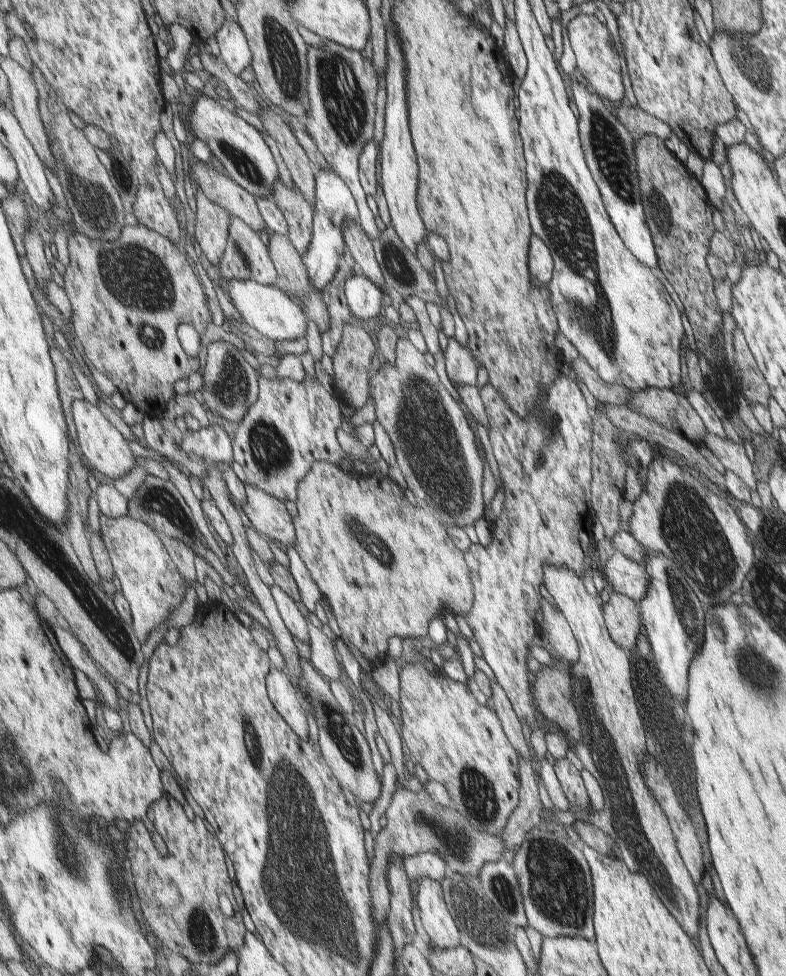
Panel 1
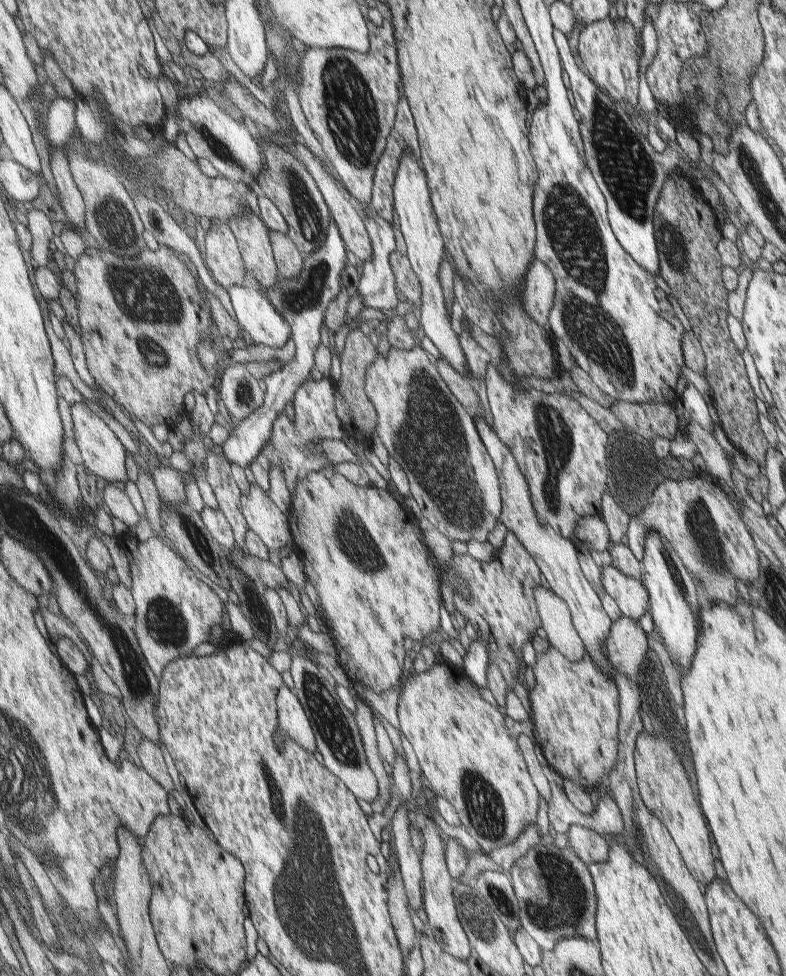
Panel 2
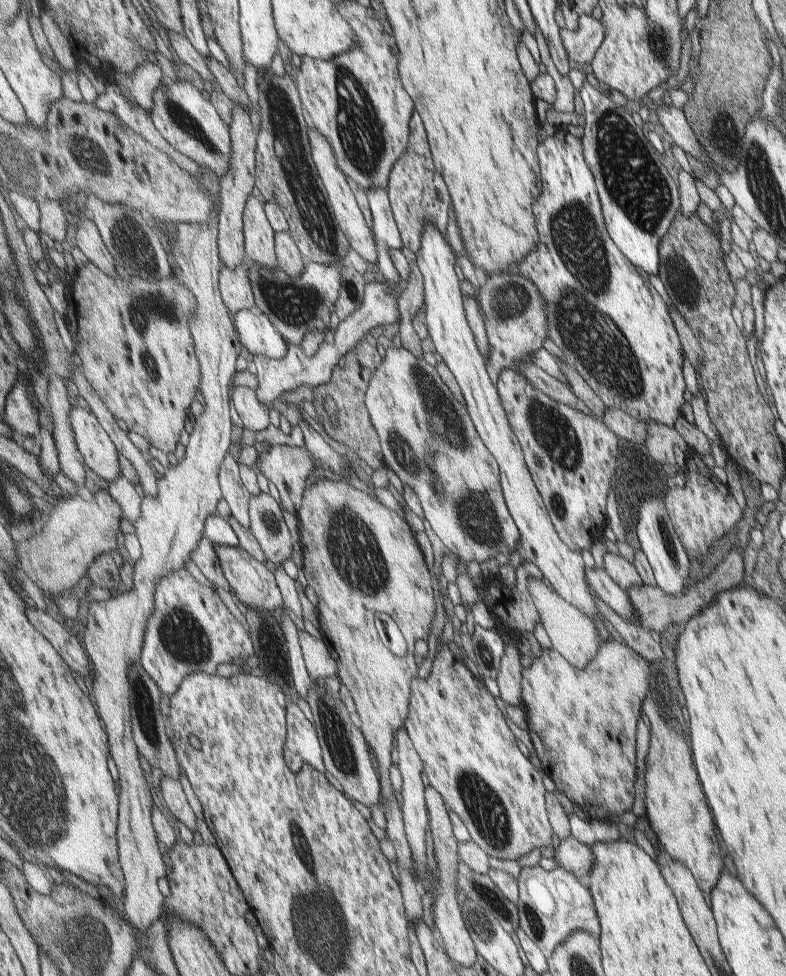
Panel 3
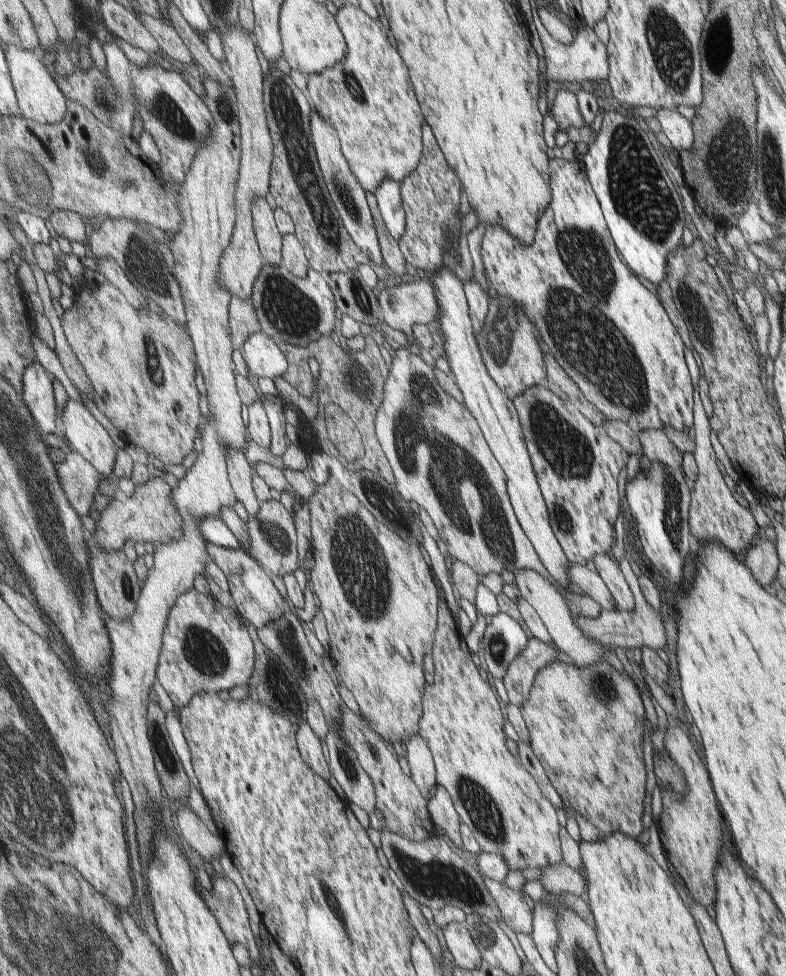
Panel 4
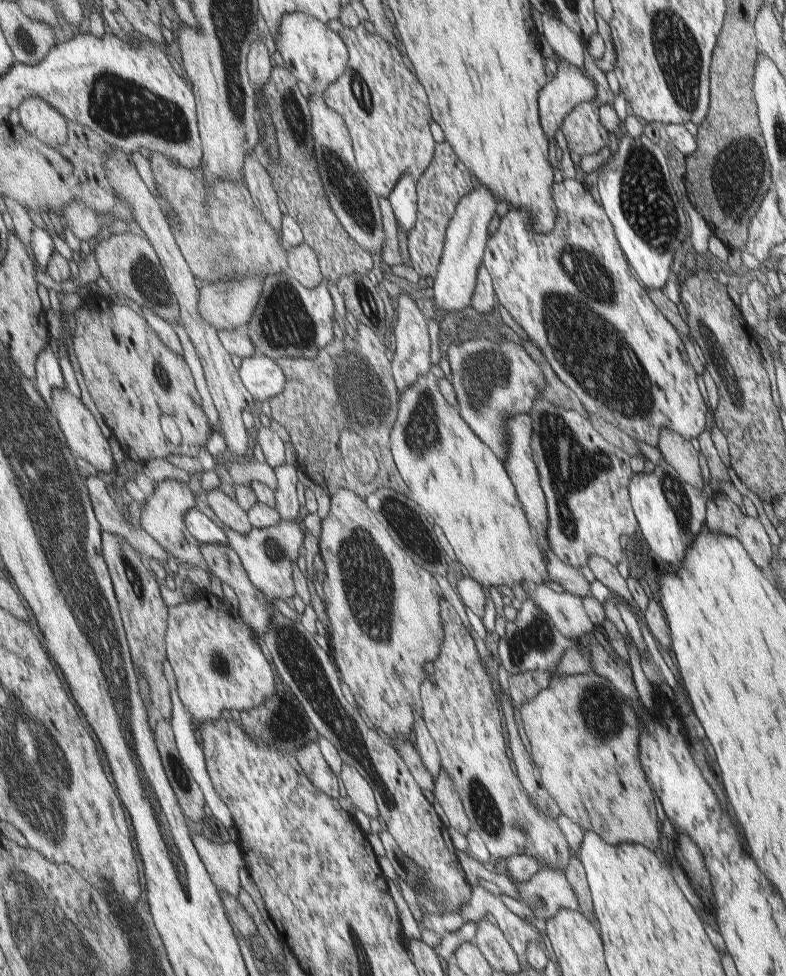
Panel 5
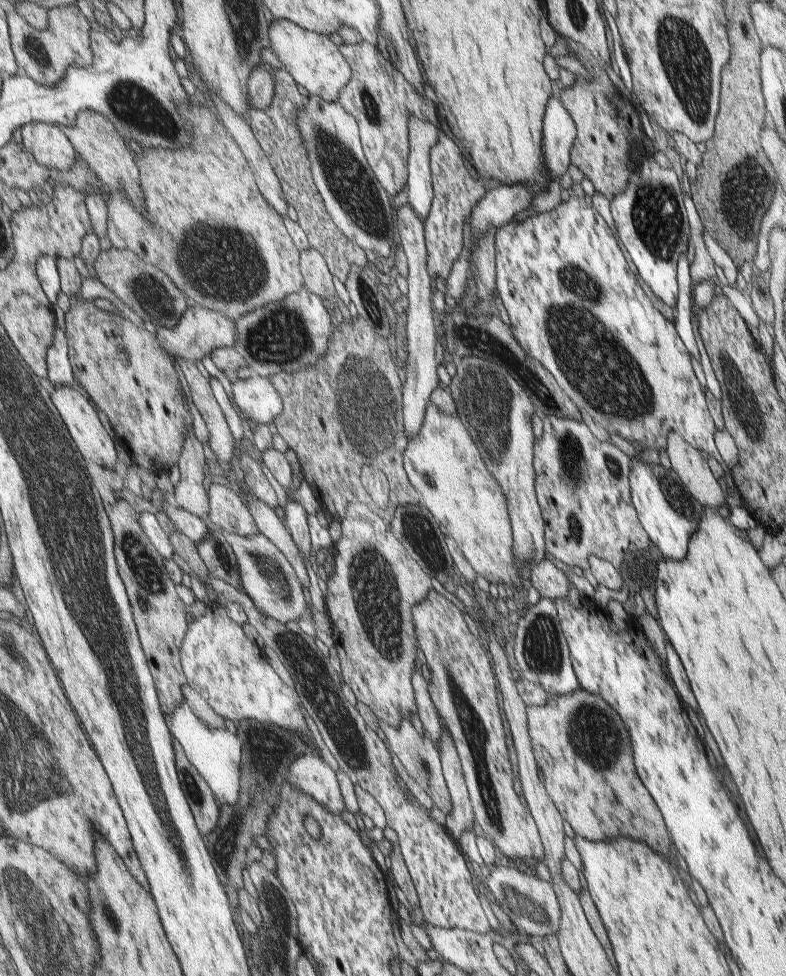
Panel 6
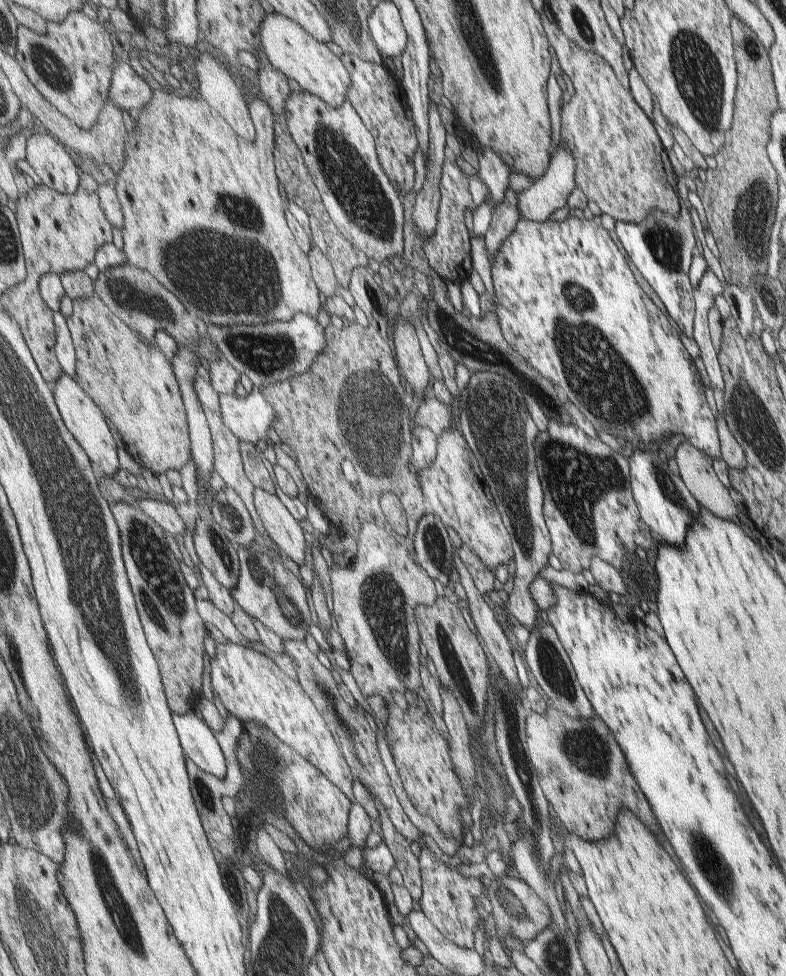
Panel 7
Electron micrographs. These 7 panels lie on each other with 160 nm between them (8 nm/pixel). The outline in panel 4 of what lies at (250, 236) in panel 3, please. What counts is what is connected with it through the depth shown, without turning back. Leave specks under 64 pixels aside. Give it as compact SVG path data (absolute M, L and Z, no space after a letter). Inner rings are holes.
M257 197L251 206L253 228L261 257L270 266L280 265L283 258L284 235L279 230L276 214L265 197Z

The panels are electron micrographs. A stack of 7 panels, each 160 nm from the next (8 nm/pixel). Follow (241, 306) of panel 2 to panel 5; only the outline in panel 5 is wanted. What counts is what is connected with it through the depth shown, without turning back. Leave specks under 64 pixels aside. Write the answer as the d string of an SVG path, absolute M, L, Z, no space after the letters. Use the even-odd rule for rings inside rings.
M257 354L243 359L240 376L255 401L270 402L273 396L279 396L285 390L285 372L278 362L269 356Z

